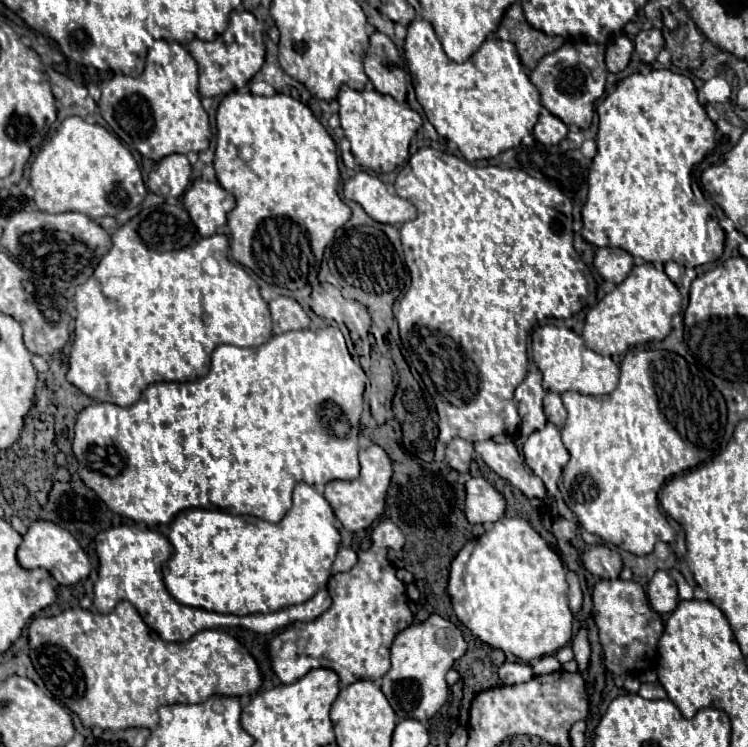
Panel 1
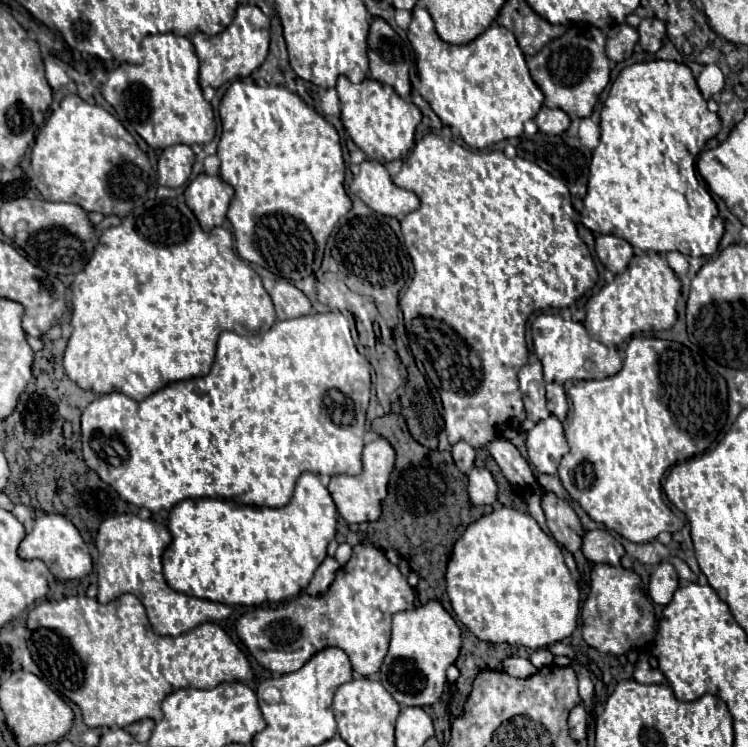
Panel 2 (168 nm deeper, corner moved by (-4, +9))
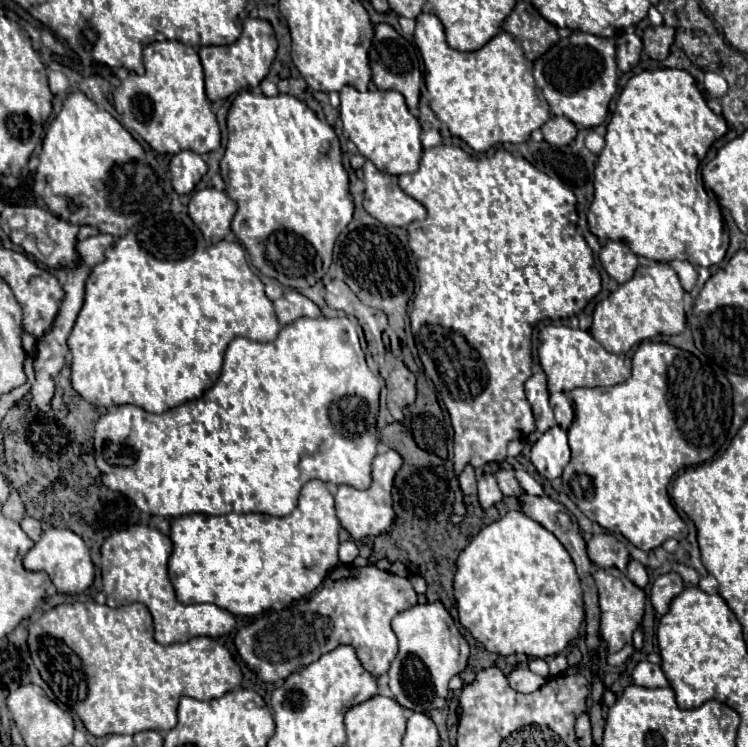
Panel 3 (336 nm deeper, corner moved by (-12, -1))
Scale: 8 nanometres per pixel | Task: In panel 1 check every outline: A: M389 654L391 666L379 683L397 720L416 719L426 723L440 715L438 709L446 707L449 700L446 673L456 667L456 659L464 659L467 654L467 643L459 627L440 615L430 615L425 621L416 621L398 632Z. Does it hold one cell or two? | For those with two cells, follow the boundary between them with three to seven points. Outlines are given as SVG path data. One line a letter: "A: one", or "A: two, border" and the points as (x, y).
A: one

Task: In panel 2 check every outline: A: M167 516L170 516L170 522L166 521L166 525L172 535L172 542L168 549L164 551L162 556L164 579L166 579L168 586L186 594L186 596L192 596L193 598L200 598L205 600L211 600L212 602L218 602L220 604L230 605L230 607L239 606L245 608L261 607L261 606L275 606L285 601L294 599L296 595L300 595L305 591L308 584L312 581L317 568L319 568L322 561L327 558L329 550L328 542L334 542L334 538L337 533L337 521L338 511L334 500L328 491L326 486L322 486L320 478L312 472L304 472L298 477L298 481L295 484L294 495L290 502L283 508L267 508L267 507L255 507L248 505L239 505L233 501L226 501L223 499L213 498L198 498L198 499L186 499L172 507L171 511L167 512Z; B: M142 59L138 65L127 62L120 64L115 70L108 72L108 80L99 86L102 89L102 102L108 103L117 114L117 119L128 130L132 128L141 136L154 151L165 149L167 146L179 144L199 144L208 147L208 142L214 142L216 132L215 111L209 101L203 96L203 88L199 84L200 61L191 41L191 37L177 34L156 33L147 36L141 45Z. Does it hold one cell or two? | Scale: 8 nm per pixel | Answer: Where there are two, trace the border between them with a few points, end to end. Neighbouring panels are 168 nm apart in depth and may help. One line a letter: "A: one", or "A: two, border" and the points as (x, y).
A: one
B: one

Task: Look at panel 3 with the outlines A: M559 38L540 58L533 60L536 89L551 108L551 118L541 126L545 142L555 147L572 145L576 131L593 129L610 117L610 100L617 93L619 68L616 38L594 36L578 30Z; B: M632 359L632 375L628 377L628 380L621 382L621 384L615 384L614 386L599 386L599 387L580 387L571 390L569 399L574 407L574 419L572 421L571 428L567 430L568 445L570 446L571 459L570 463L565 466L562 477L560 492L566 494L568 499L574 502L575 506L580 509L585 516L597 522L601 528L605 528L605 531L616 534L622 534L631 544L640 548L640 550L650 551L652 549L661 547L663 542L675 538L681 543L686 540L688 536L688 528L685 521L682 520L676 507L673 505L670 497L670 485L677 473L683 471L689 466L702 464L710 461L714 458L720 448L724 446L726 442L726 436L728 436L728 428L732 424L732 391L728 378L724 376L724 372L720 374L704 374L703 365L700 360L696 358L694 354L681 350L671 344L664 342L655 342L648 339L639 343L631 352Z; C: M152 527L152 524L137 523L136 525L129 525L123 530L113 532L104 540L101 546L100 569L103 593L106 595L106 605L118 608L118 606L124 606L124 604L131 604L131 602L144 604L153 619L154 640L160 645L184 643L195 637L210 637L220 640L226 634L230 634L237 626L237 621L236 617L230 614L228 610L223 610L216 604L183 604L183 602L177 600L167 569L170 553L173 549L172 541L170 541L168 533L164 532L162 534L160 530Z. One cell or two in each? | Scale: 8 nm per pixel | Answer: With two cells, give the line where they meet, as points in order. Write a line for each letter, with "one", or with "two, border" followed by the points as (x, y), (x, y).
A: two, border (552, 114), (567, 117), (579, 128)
B: one
C: one

